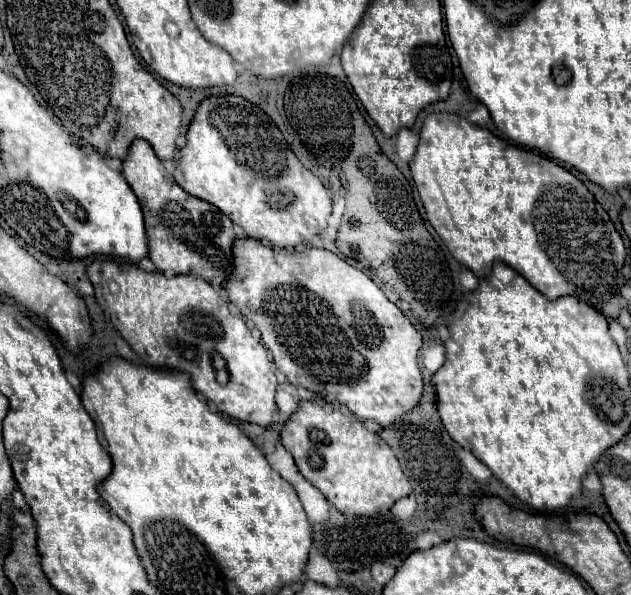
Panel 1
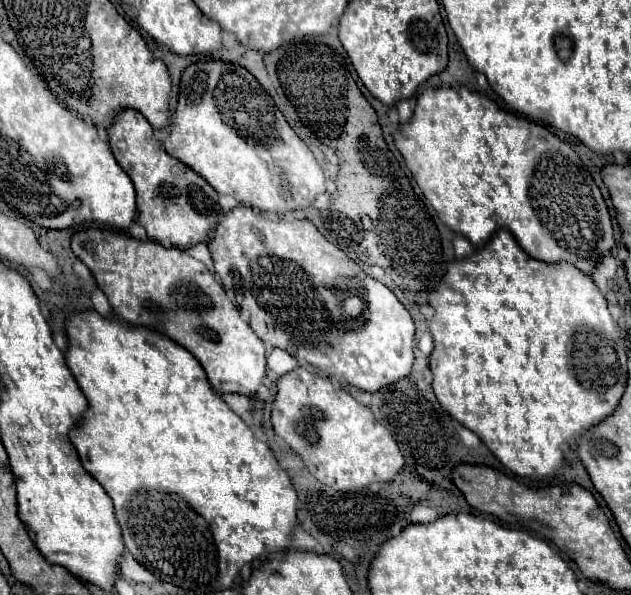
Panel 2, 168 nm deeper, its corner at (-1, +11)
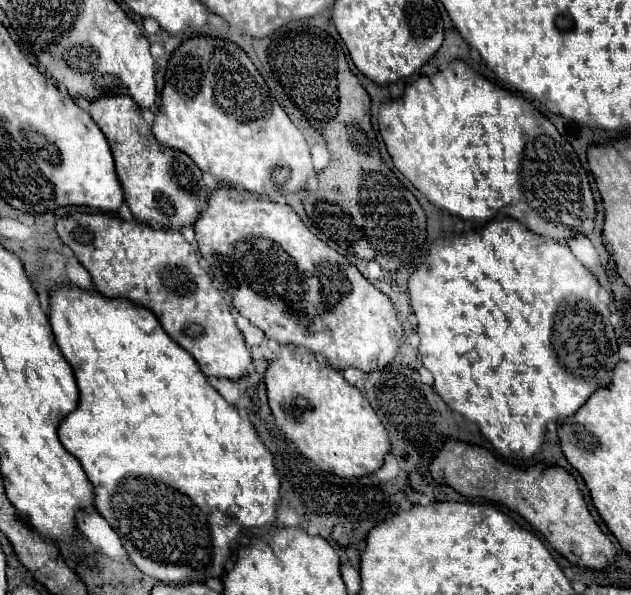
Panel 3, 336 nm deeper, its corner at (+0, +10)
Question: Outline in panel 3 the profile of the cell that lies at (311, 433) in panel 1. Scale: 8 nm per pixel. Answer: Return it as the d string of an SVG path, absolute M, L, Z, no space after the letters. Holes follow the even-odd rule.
M284 344L278 352L274 352L266 368L264 382L276 426L298 446L298 450L308 460L318 464L322 470L334 472L340 478L360 478L376 472L382 466L386 452L390 452L388 434L382 422L378 420L376 412L372 410L370 402L362 396L362 392L356 386L344 380L340 370L332 366L320 366L312 352Z

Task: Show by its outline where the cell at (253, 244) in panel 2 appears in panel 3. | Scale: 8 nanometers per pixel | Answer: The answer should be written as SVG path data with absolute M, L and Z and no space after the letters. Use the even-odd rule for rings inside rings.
M220 184L210 192L208 208L194 222L194 234L202 258L212 264L214 278L232 296L234 308L268 338L324 354L328 364L338 370L354 366L362 372L374 372L382 370L396 356L402 324L388 296L372 286L342 254L316 238L288 204L244 198L238 188Z

